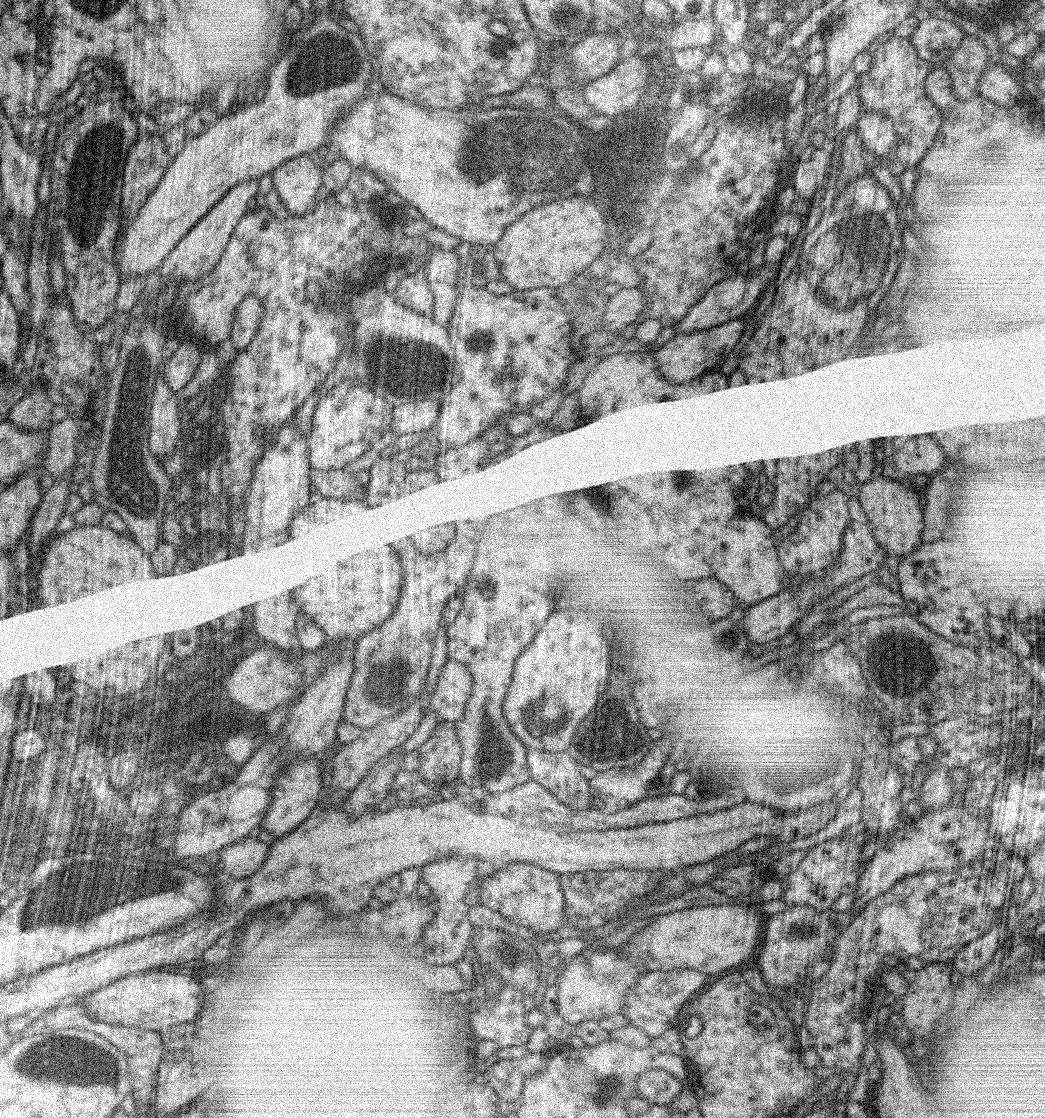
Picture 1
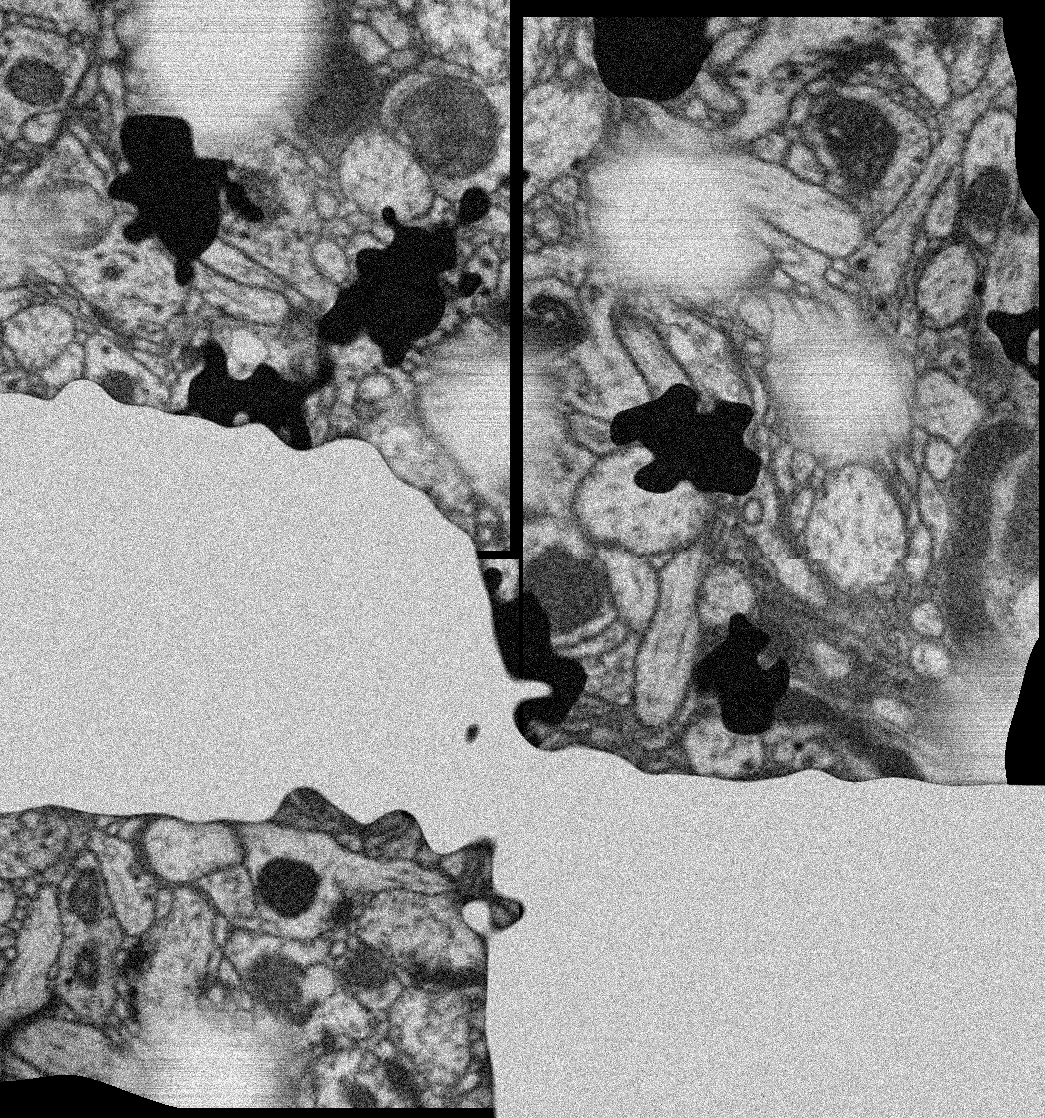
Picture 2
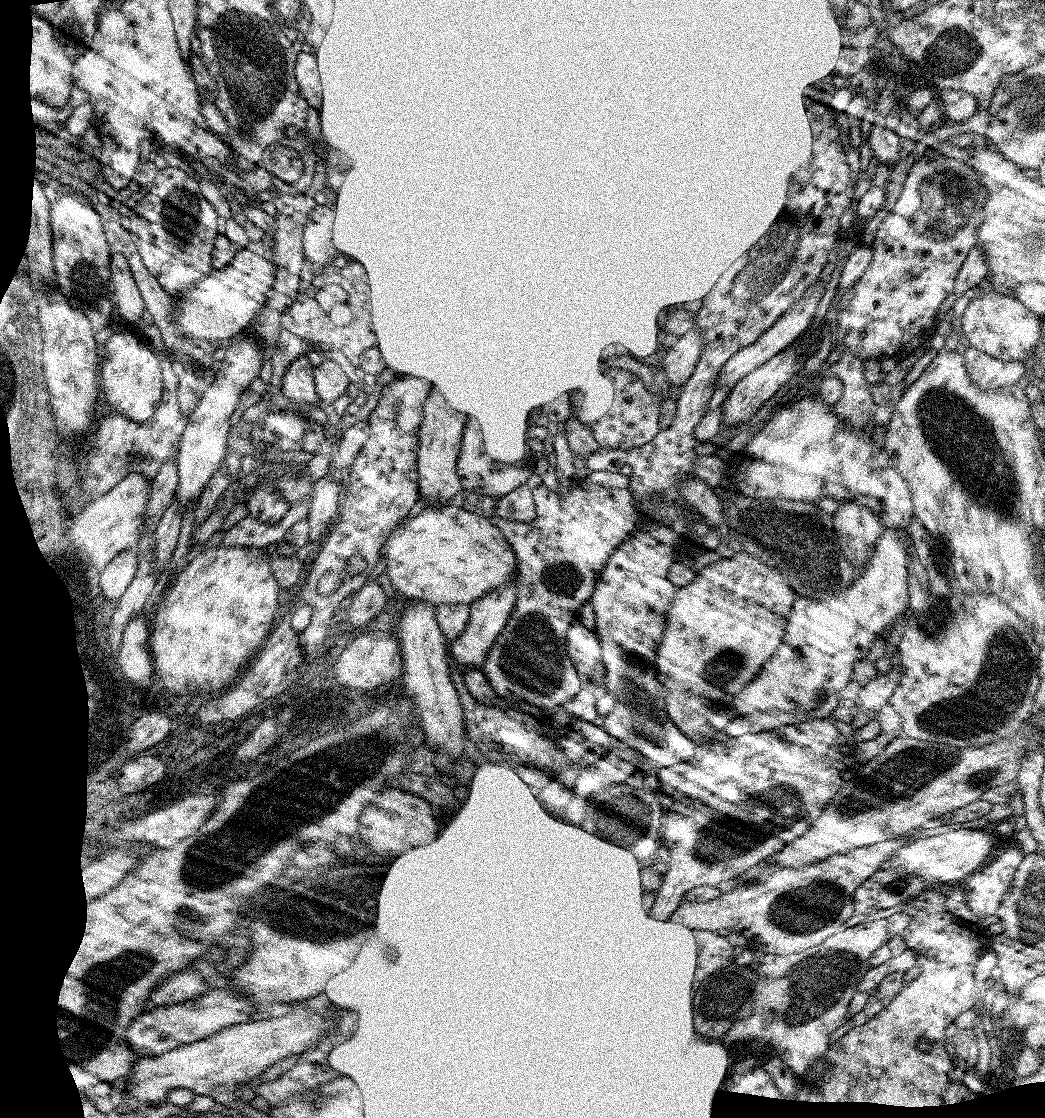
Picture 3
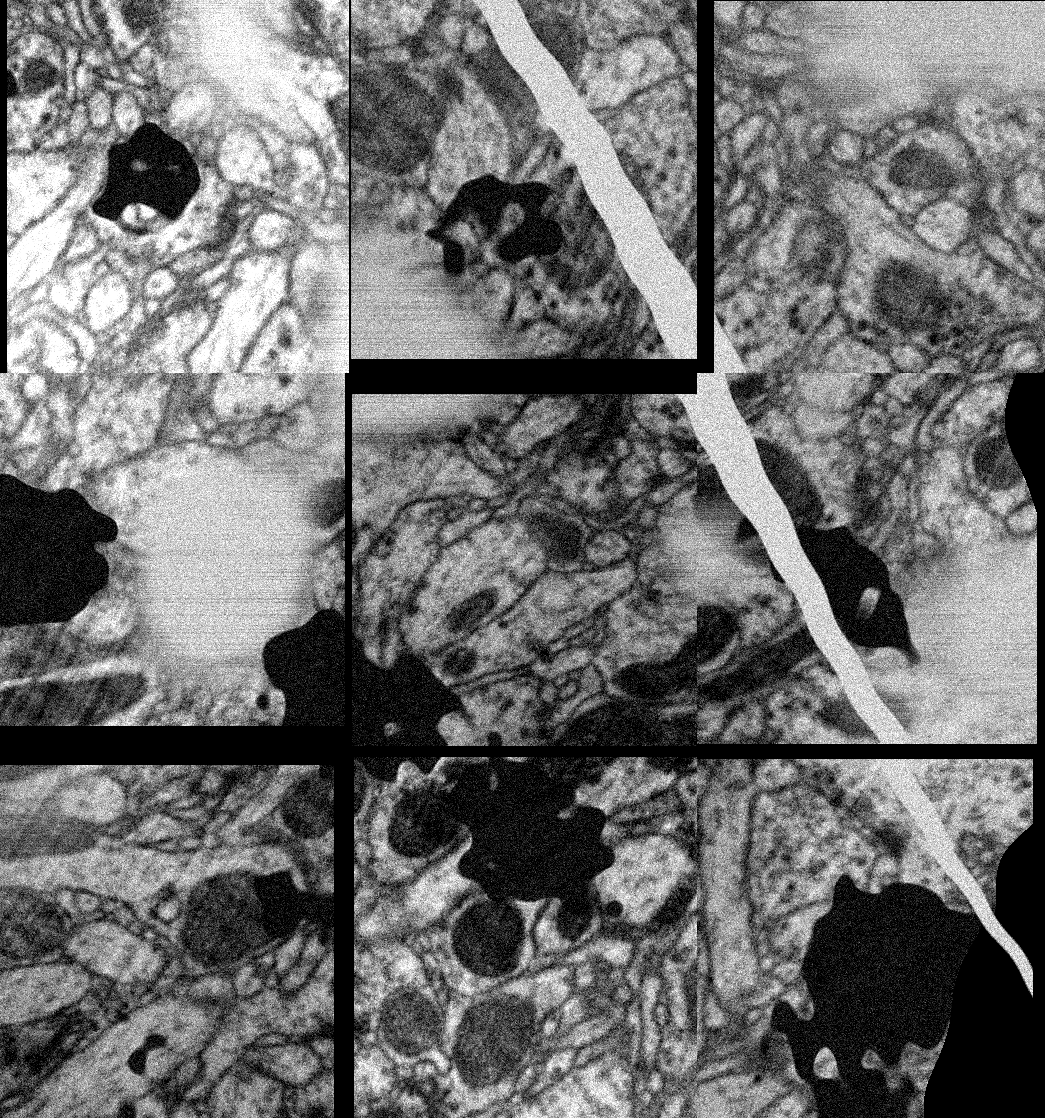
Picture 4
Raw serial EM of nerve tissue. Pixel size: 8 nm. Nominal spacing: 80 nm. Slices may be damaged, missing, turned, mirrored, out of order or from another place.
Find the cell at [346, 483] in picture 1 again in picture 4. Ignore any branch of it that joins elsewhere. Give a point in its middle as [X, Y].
[298, 428]

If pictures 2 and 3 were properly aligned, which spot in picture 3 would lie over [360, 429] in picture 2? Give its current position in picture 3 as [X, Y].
[676, 535]

